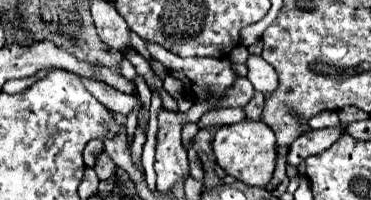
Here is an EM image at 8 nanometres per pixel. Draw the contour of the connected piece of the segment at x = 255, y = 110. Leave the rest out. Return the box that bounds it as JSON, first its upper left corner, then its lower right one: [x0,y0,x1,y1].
[243,92,265,120]

